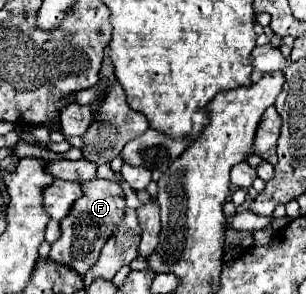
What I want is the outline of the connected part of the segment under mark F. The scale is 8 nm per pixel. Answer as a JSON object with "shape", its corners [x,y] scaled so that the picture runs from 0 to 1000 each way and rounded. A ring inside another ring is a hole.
{"shape":[[[330,605],[265,619],[265,639],[271,667],[232,701],[225,728],[199,748],[199,803],[180,830],[167,830],[160,878],[180,891],[225,898],[271,939],[310,898],[310,878],[324,878],[337,830],[363,810],[363,796],[382,782],[382,762],[402,748],[408,660],[389,626]]]}

